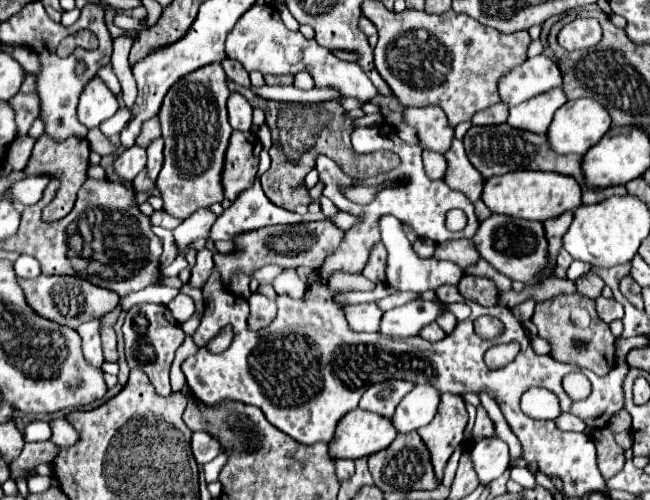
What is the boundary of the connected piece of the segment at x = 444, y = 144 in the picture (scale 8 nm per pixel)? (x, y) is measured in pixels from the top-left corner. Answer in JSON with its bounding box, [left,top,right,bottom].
[403,107,453,153]

